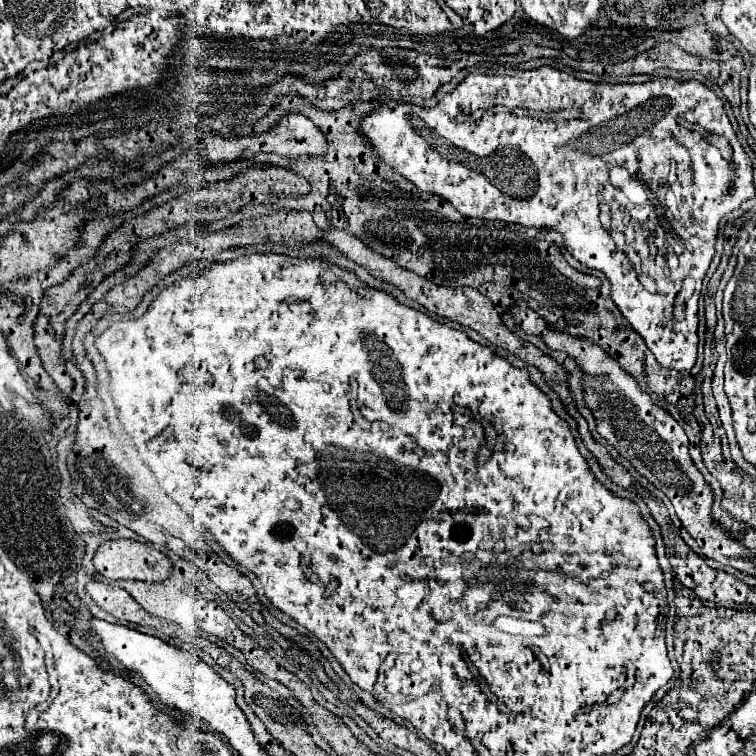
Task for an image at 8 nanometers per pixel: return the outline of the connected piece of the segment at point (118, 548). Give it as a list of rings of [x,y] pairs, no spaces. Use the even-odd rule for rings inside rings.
[[[131,539],[101,543],[95,551],[93,565],[107,579],[163,581],[171,575],[171,561],[161,551]]]

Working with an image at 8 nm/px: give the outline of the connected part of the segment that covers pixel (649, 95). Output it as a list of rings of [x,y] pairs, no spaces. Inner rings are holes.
[[[541,65],[531,71],[515,71],[513,75],[499,73],[499,75],[483,75],[483,73],[467,73],[467,77],[449,91],[435,107],[419,107],[413,103],[399,103],[389,107],[387,103],[379,103],[367,117],[357,121],[357,131],[365,137],[367,145],[375,153],[377,161],[389,165],[393,171],[403,175],[415,187],[427,193],[435,193],[447,203],[451,203],[461,215],[465,217],[479,217],[479,219],[499,219],[509,223],[521,223],[527,227],[549,227],[557,229],[565,237],[567,251],[587,267],[599,269],[611,281],[611,299],[615,301],[617,309],[623,317],[633,325],[633,329],[645,339],[647,347],[653,351],[655,359],[665,369],[677,371],[691,371],[697,361],[697,301],[701,293],[701,279],[705,277],[711,259],[715,255],[715,241],[719,233],[719,221],[739,209],[745,201],[755,195],[753,187],[753,163],[749,155],[743,151],[731,121],[723,109],[723,101],[701,81],[695,79],[651,79],[645,83],[605,83],[605,81],[585,81],[577,79],[565,71],[559,71],[551,65]],[[611,233],[627,235],[625,245],[617,245],[611,239]],[[685,277],[695,279],[693,295],[683,303],[683,311],[675,309],[675,297],[679,293],[681,281]]]

